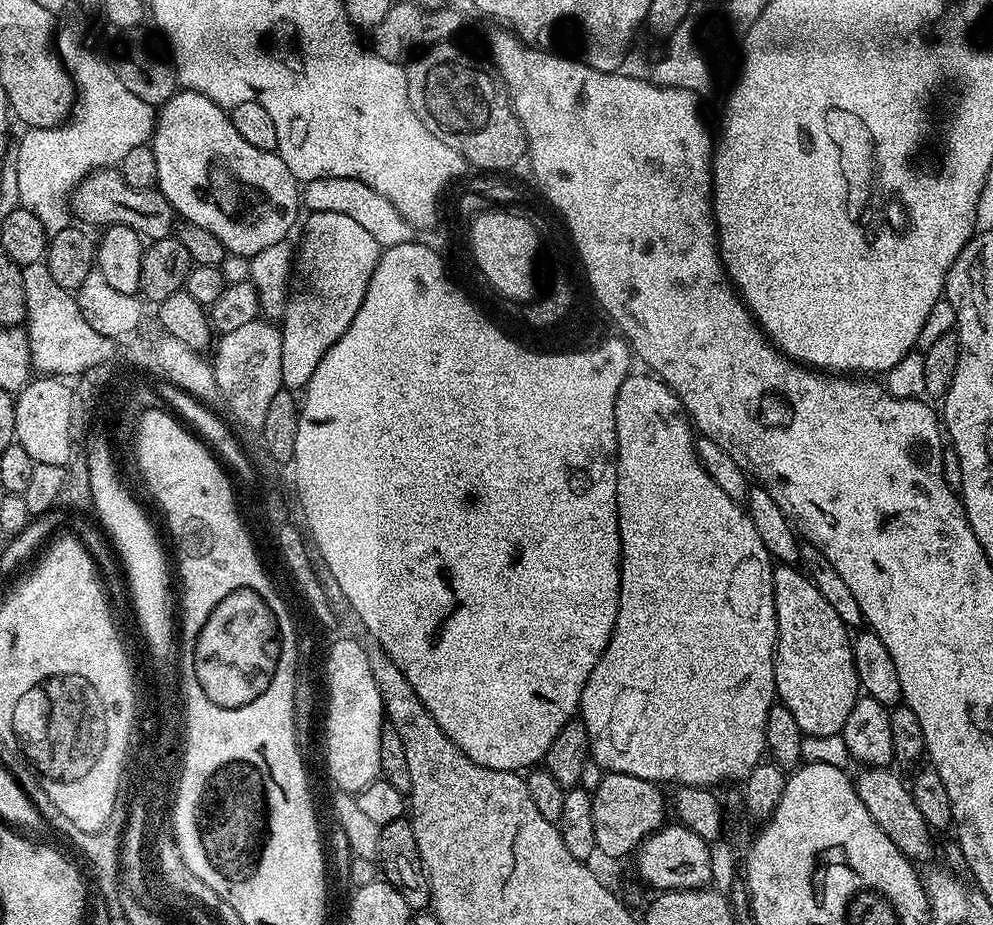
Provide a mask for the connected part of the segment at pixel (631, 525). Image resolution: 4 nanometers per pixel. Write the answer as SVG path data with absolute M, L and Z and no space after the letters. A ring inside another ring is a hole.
M629 374L622 382L622 386L616 395L616 401L614 402L616 473L618 474L616 505L618 506L618 526L620 527L620 601L618 602L618 618L616 619L616 625L612 631L610 642L606 646L606 650L602 654L598 666L594 666L594 674L590 674L590 678L582 690L582 698L580 699L580 707L578 709L578 720L584 724L585 732L588 735L587 751L590 753L591 759L596 760L604 772L634 774L634 778L642 778L643 780L651 780L653 782L673 780L673 785L676 786L688 785L690 787L705 789L709 786L714 786L712 784L718 783L719 780L737 780L737 782L743 782L748 779L750 770L754 770L754 766L765 759L766 745L764 739L766 738L766 718L770 714L774 701L777 699L776 679L774 678L774 666L776 665L776 611L774 610L774 586L776 583L772 577L774 561L769 556L766 546L758 534L758 530L754 530L754 522L749 518L747 511L737 501L732 500L730 494L726 494L726 490L722 490L722 486L718 486L718 482L714 482L714 478L710 478L710 474L706 472L702 466L702 462L696 457L694 428L676 393L655 375L643 375L636 376L636 374Z

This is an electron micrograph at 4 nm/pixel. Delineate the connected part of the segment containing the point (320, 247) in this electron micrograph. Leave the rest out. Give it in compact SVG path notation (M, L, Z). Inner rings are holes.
M313 212L307 217L308 225L304 228L304 241L298 244L298 255L294 260L294 287L287 297L287 304L279 325L281 334L281 382L288 390L303 390L308 387L310 378L314 378L314 370L318 370L318 362L326 358L326 350L350 330L350 322L354 322L354 314L358 314L358 306L362 306L362 298L366 298L366 290L370 286L370 278L374 278L374 270L380 261L382 251L378 242L374 242L374 234L365 230L354 218L346 218L346 214L330 214L329 212Z

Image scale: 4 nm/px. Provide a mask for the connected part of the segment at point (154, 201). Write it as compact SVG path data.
M115 167L98 168L88 173L70 193L70 208L85 225L125 224L140 233L145 241L161 240L173 235L174 213L163 193L155 187L135 188Z

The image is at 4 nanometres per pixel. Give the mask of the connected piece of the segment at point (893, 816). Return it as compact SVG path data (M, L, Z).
M891 767L887 768L864 768L860 773L855 773L854 783L858 798L862 798L862 806L870 810L870 818L882 826L886 838L902 850L902 854L913 862L928 860L932 856L933 829L928 827L926 818L922 818L922 810L914 802L909 785L904 784L892 773Z

